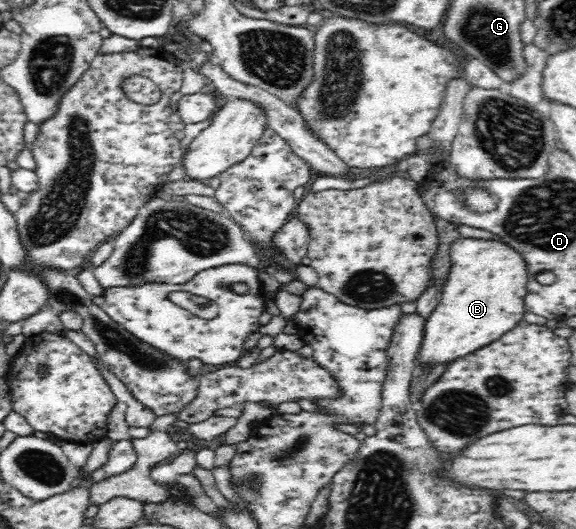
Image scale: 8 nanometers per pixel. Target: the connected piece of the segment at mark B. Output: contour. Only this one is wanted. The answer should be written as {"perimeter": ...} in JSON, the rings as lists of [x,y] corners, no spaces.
{"perimeter":[[[461,237],[450,245],[451,270],[441,289],[438,306],[430,313],[424,326],[423,343],[418,353],[418,363],[429,367],[433,363],[451,363],[467,353],[500,339],[521,323],[526,309],[528,271],[527,262],[501,239],[473,239]]]}

